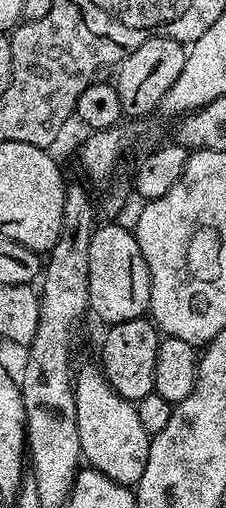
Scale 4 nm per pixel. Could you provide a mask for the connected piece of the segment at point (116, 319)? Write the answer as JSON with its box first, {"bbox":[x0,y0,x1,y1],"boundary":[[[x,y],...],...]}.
{"bbox":[89,223,151,326],"boundary":[[[121,223],[98,224],[91,235],[89,252],[89,307],[92,316],[105,321],[106,326],[146,316],[151,299],[151,275],[139,251],[137,234],[117,224]]]}

